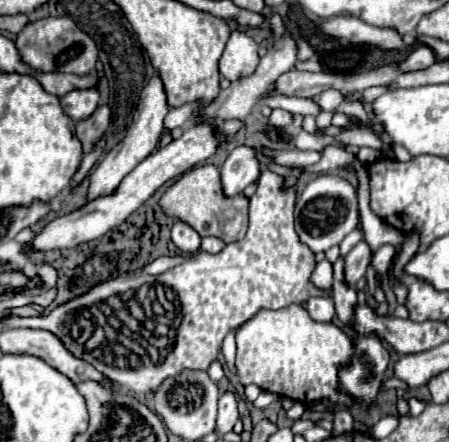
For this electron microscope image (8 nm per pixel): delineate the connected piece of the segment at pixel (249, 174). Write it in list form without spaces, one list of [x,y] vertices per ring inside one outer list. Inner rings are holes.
[[[235,147],[233,153],[227,157],[227,161],[221,167],[221,185],[223,195],[233,197],[243,193],[243,189],[259,177],[259,153],[257,149],[249,147]]]

